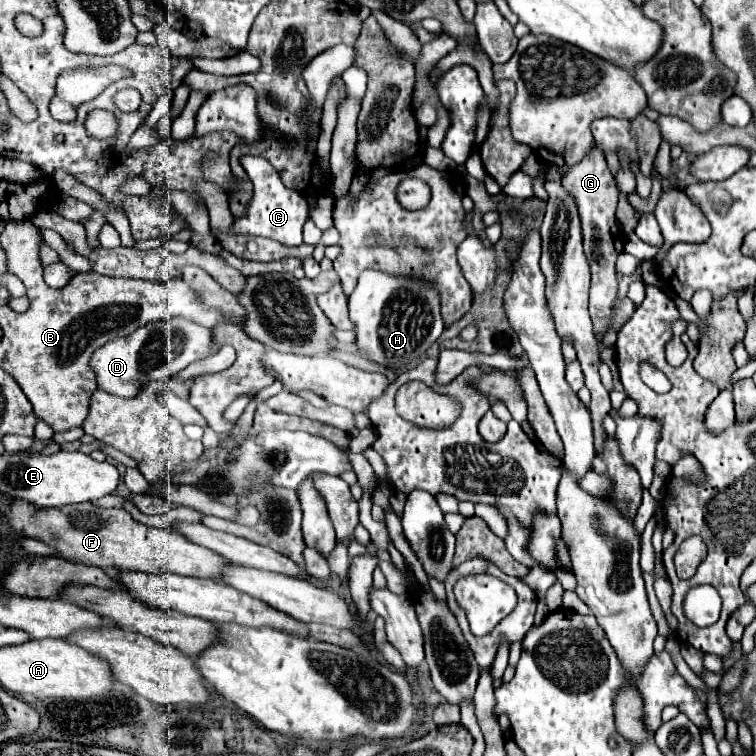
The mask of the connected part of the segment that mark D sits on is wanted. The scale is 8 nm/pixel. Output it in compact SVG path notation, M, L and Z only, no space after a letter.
M176 317L172 321L150 323L146 327L140 327L128 337L108 341L104 347L94 351L90 365L92 365L92 371L96 373L98 389L116 397L130 399L140 393L144 383L162 381L162 379L178 375L190 363L202 359L210 347L212 347L210 329Z

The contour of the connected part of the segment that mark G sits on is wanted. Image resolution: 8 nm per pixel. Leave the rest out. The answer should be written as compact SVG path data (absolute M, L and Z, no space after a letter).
M592 143L592 151L588 153L588 159L582 159L572 167L572 171L566 171L562 177L562 185L566 191L576 199L576 207L580 211L580 225L582 225L582 239L584 239L584 255L590 263L592 273L592 287L590 287L590 317L594 321L594 333L602 337L610 329L620 331L624 323L632 317L636 311L636 305L632 301L618 301L618 273L616 273L616 257L622 253L624 245L624 233L620 231L616 223L616 203L618 203L618 191L616 181L612 179L612 173L604 161L604 153Z

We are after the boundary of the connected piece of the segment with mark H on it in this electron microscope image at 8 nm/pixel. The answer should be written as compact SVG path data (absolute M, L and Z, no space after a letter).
M364 271L358 279L356 291L348 299L348 309L356 329L358 351L366 359L396 371L400 367L416 365L444 331L440 295L430 283L422 279Z

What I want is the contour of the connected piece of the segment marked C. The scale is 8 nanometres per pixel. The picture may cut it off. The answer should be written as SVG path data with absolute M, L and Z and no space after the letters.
M244 157L244 171L248 173L254 191L252 199L246 207L246 213L232 223L232 235L252 235L252 237L268 237L274 239L286 247L298 247L302 245L302 225L308 219L308 203L304 195L298 191L292 191L282 185L278 171L264 159L264 157Z

